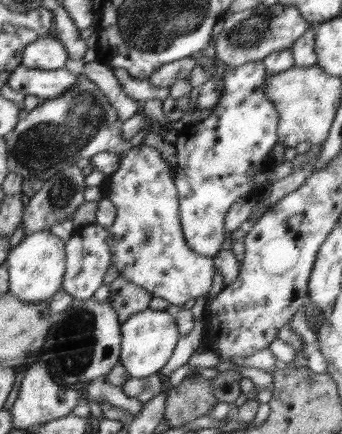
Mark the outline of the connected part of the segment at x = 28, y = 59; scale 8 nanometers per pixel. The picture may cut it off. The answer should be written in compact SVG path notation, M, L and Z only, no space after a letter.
M54 34L40 37L25 47L22 64L27 69L59 69L65 66L68 53Z

